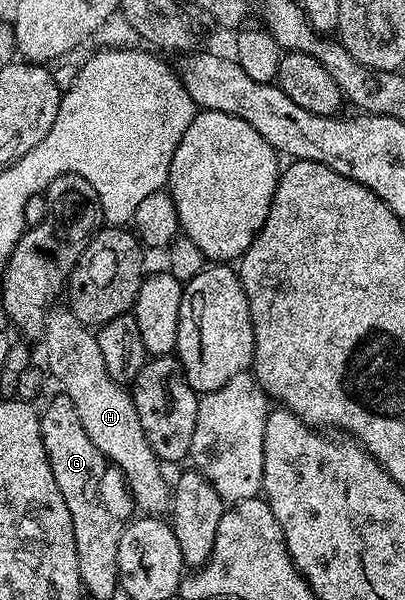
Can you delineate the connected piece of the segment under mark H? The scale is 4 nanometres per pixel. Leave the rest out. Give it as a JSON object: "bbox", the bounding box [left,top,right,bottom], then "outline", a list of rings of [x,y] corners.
{"bbox":[45,305,172,517],"outline":[[[58,305],[46,314],[45,343],[45,366],[53,382],[55,379],[62,386],[59,387],[61,394],[67,395],[72,405],[76,405],[80,425],[84,425],[84,433],[92,437],[92,445],[96,445],[113,466],[115,463],[122,470],[130,486],[130,495],[142,510],[139,512],[150,517],[165,516],[172,507],[171,480],[166,480],[162,472],[164,464],[150,448],[144,425],[140,425],[140,417],[136,413],[133,394],[108,373],[97,334],[85,327],[65,306]]]}

